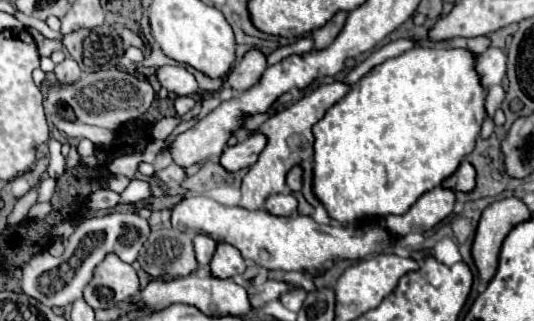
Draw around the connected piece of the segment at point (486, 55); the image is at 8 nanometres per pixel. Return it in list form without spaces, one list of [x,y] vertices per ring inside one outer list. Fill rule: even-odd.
[[[487,48],[481,56],[477,56],[475,70],[485,88],[501,84],[507,70],[507,56],[499,48]]]

